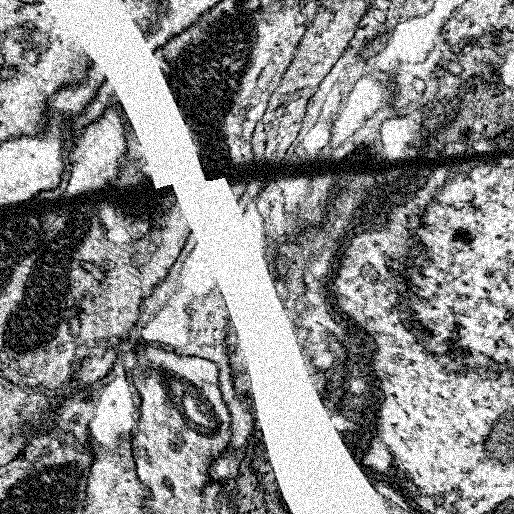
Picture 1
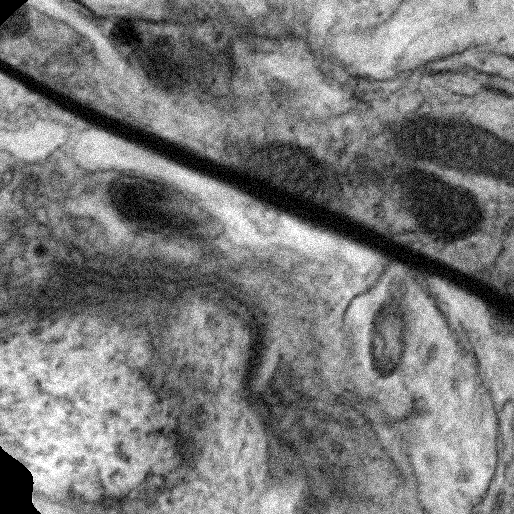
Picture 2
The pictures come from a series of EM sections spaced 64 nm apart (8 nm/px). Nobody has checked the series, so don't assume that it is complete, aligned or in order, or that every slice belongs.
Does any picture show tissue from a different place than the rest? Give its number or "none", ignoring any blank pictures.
none

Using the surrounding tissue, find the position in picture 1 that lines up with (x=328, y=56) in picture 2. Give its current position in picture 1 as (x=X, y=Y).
(x=51, y=157)

